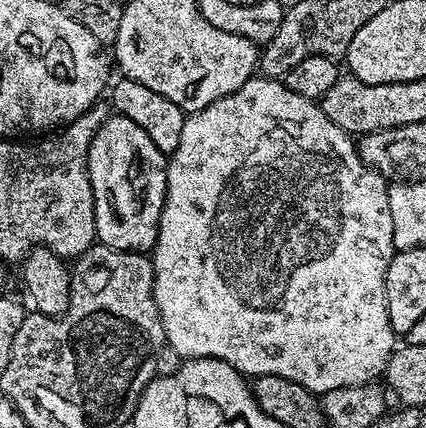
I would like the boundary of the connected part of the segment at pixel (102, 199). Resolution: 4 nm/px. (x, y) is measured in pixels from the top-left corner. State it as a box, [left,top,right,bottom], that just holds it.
[87,114,168,253]

